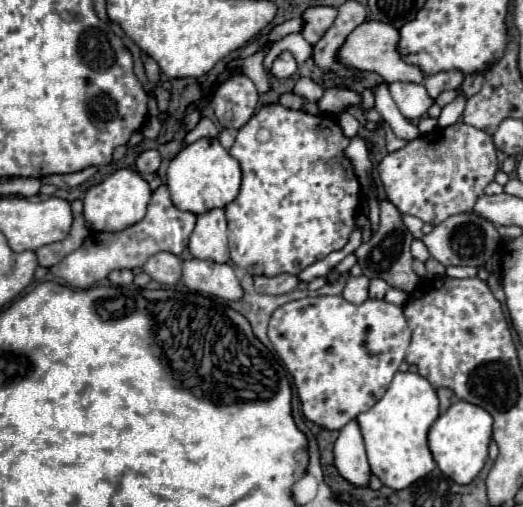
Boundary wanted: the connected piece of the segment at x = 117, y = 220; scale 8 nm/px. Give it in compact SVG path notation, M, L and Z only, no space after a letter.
M122 168L110 174L100 184L92 186L84 196L84 220L94 232L122 232L128 226L140 222L146 214L146 204L150 200L150 186L134 170Z

